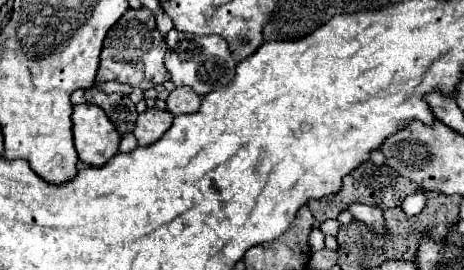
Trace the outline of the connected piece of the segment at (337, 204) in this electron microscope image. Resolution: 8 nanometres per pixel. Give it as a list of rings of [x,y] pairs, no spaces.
[[[364,163],[358,171],[350,173],[346,179],[344,179],[344,187],[342,191],[338,191],[336,195],[332,195],[330,199],[328,197],[322,197],[322,199],[316,199],[316,201],[310,201],[308,207],[312,211],[312,215],[318,219],[318,221],[326,221],[326,219],[336,219],[344,209],[348,209],[352,203],[366,203],[366,205],[376,205],[380,209],[390,209],[390,207],[400,207],[402,201],[416,193],[416,191],[422,191],[420,185],[416,185],[414,181],[402,177],[396,169],[388,167],[388,165],[374,165],[374,163]]]

